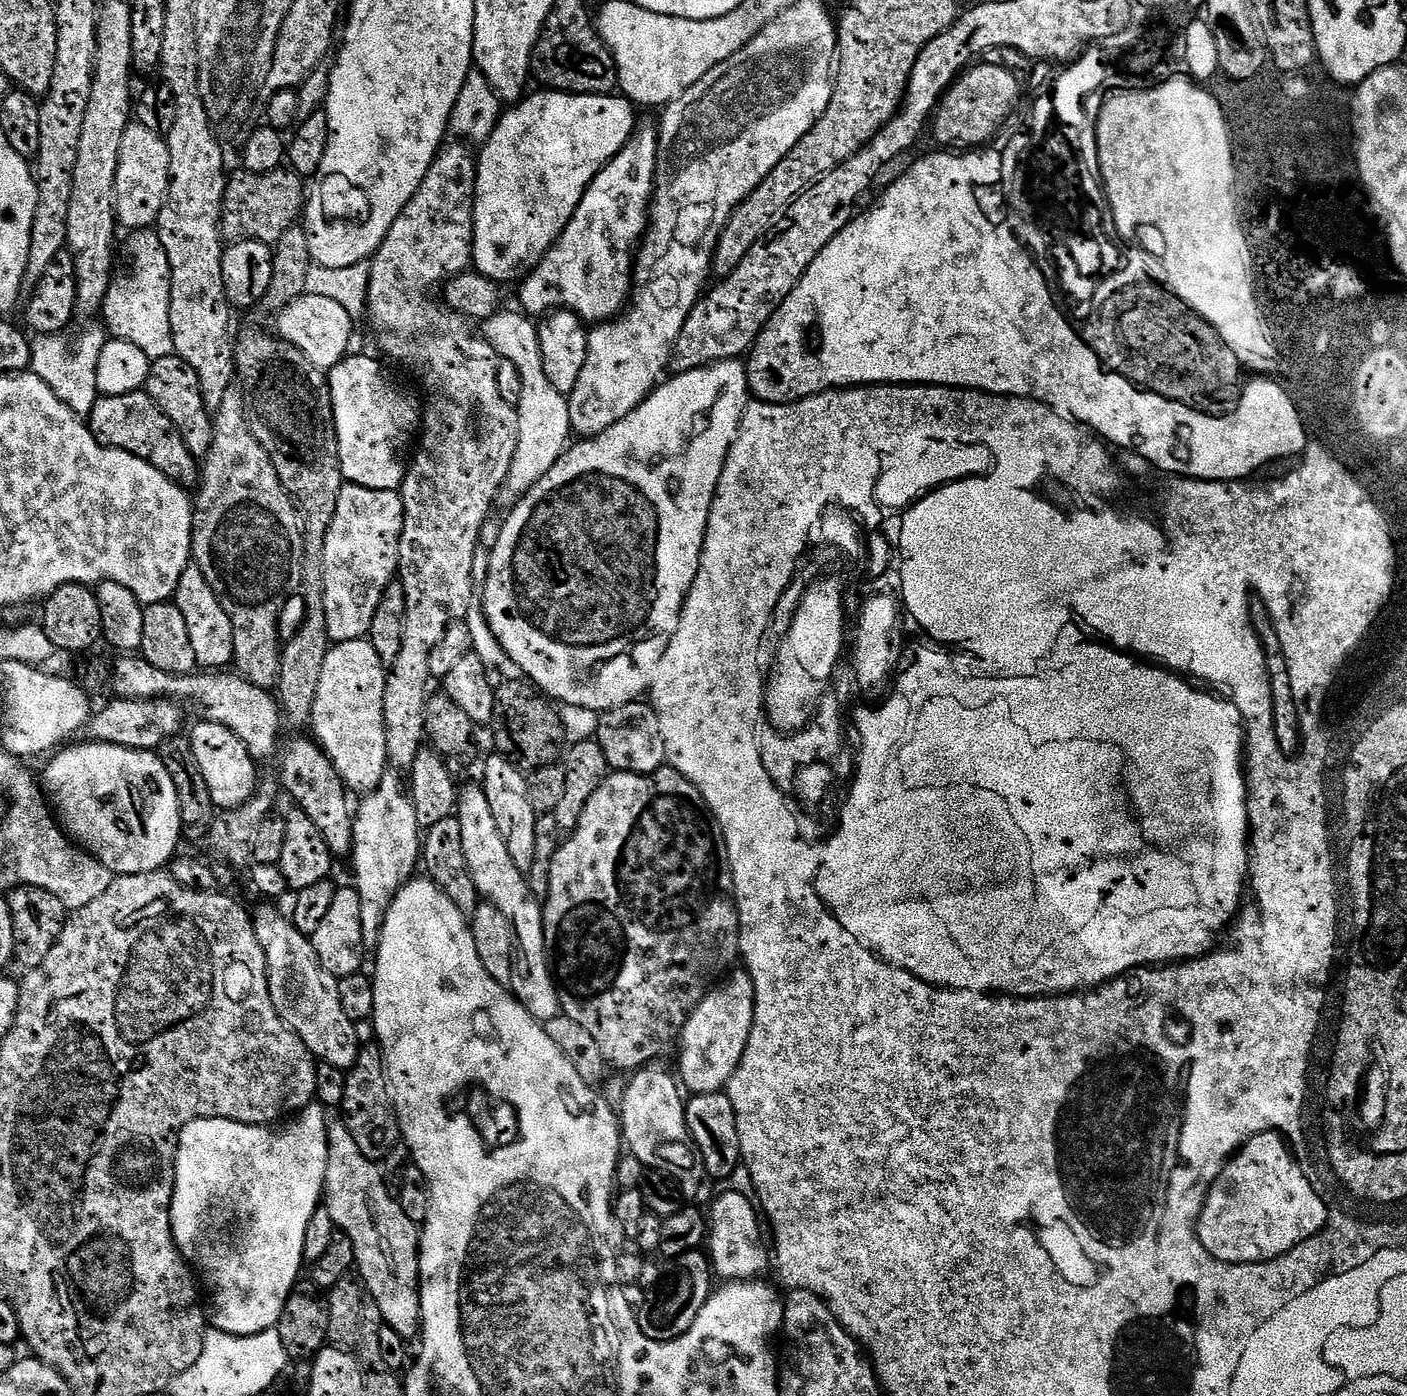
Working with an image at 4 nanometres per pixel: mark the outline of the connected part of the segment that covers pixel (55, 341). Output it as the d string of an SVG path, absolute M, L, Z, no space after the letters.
M103 327L88 328L77 340L67 340L64 334L40 334L31 341L32 363L30 371L54 394L75 416L88 418L92 415L92 408L96 405L98 393L96 390L96 371L98 370L98 354L106 339Z

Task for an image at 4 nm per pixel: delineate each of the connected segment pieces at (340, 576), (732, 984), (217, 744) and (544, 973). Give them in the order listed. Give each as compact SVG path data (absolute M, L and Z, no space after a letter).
M350 483L341 487L338 506L334 510L324 543L324 609L329 641L362 640L367 637L380 600L398 572L400 531L403 525L404 507L399 491L379 492Z
M733 971L723 983L709 991L702 1003L692 1011L684 1024L683 1032L678 1037L678 1045L680 1044L678 1076L683 1087L687 1091L689 1088L689 1093L697 1096L727 1089L732 1075L738 1070L744 1057L754 1022L756 995L754 982L748 971L739 971Z
M214 720L196 722L190 731L190 739L194 758L198 758L198 766L202 770L202 778L206 778L213 805L217 809L227 810L245 804L258 787L257 761L248 753L248 747L226 725Z
M479 783L459 785L454 815L458 826L462 826L462 850L466 850L466 866L474 878L474 886L487 903L502 910L506 922L510 922L512 927L510 991L533 1018L541 1022L553 1020L561 1015L562 1009L548 963L541 901L534 898L525 873L520 872L511 861L506 842L498 830L498 822L494 822L490 802L486 802L486 794Z

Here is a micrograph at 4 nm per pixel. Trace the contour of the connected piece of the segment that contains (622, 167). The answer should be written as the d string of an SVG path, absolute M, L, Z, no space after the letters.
M637 127L632 137L624 143L624 149L592 179L582 202L576 207L572 221L564 227L564 233L544 255L541 264L529 272L519 285L519 307L529 317L543 317L553 310L567 310L584 322L608 322L625 311L634 287L634 253L650 223L650 205L654 199L656 182L657 143L658 132L655 127Z

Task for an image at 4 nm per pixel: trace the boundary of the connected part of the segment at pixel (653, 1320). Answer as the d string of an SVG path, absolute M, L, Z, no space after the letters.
M703 1251L687 1252L675 1257L669 1264L672 1265L669 1268L667 1266L657 1283L647 1289L645 1296L648 1297L641 1302L640 1308L638 1304L642 1334L658 1342L670 1342L686 1334L686 1330L694 1326L694 1318L698 1318L702 1306L706 1306L709 1296L714 1291L714 1269Z

